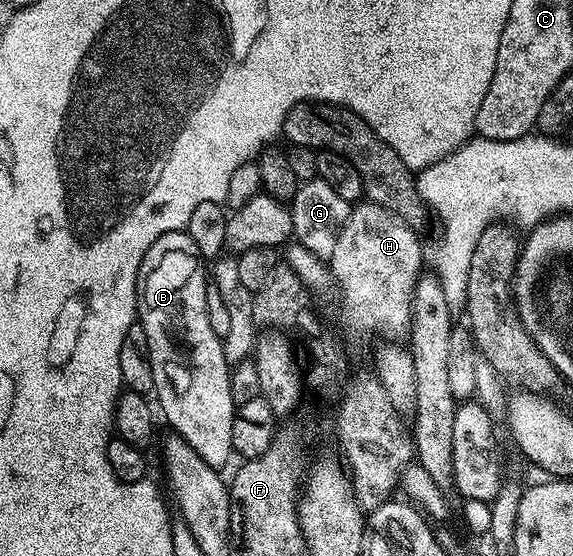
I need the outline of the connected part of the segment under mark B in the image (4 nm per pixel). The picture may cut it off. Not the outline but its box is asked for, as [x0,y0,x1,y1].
[137,231,236,470]

